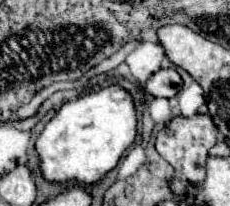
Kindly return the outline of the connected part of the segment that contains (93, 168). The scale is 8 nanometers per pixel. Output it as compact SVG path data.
M111 85L107 89L101 89L97 93L89 93L83 95L79 99L67 101L57 115L45 125L45 129L41 131L35 149L39 155L39 169L41 175L47 183L67 183L67 181L77 181L85 187L99 183L111 169L117 167L121 155L127 151L127 147L135 141L137 137L137 115L135 115L135 105L131 95L117 87Z

